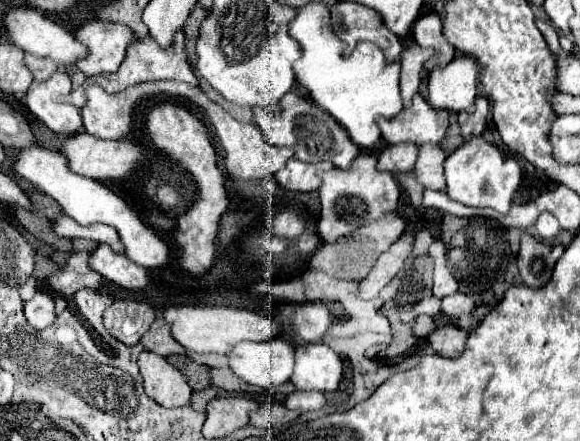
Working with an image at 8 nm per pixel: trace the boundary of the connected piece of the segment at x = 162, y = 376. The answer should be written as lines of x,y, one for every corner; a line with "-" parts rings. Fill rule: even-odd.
143,351
139,355
139,371
145,393
163,407
185,407
191,399
191,387
185,377
165,361
165,357

